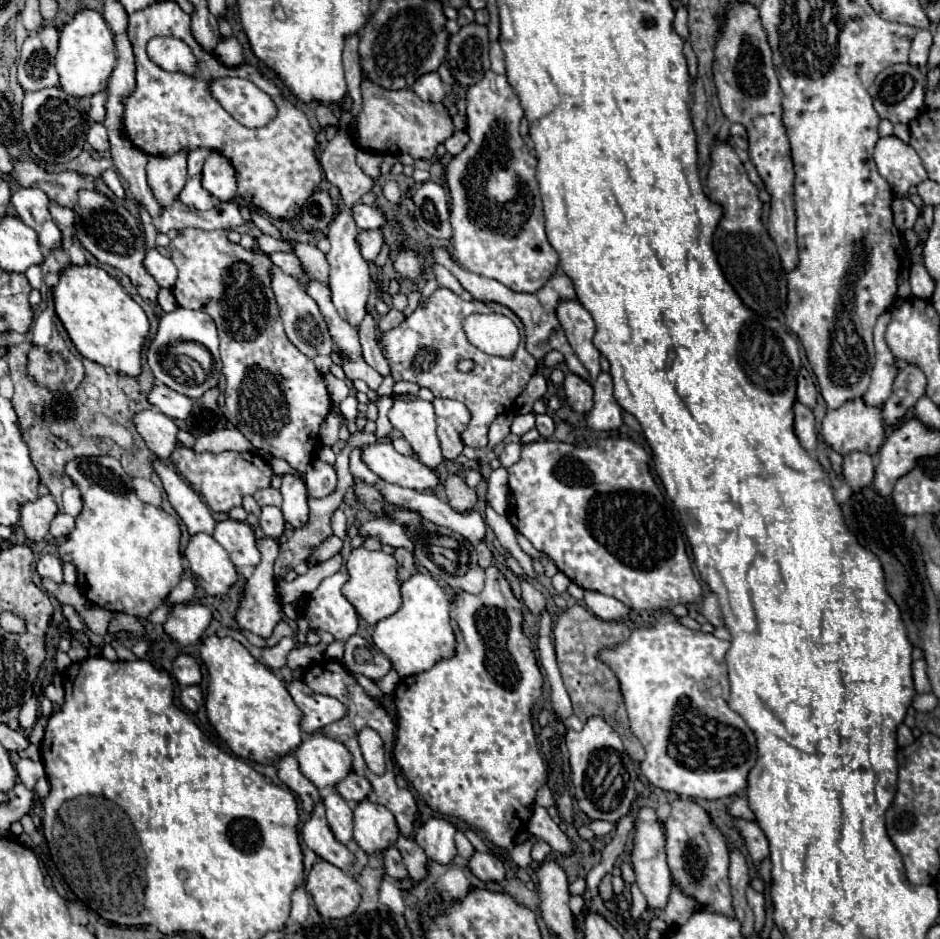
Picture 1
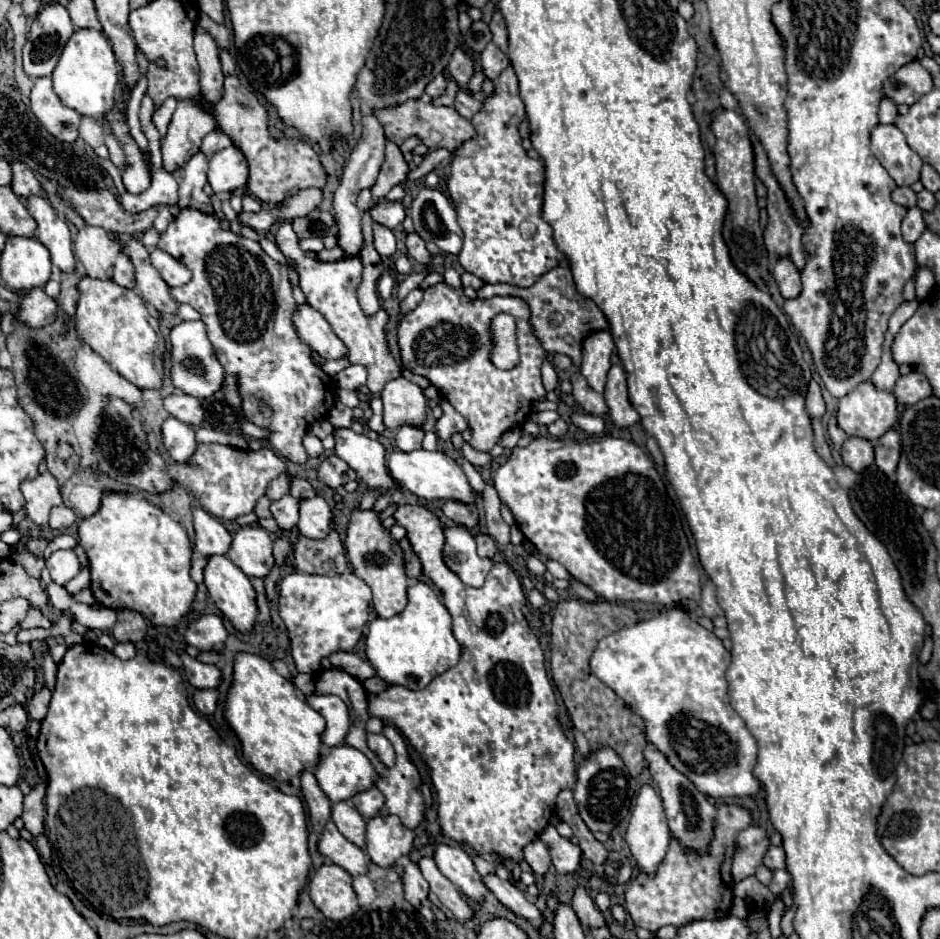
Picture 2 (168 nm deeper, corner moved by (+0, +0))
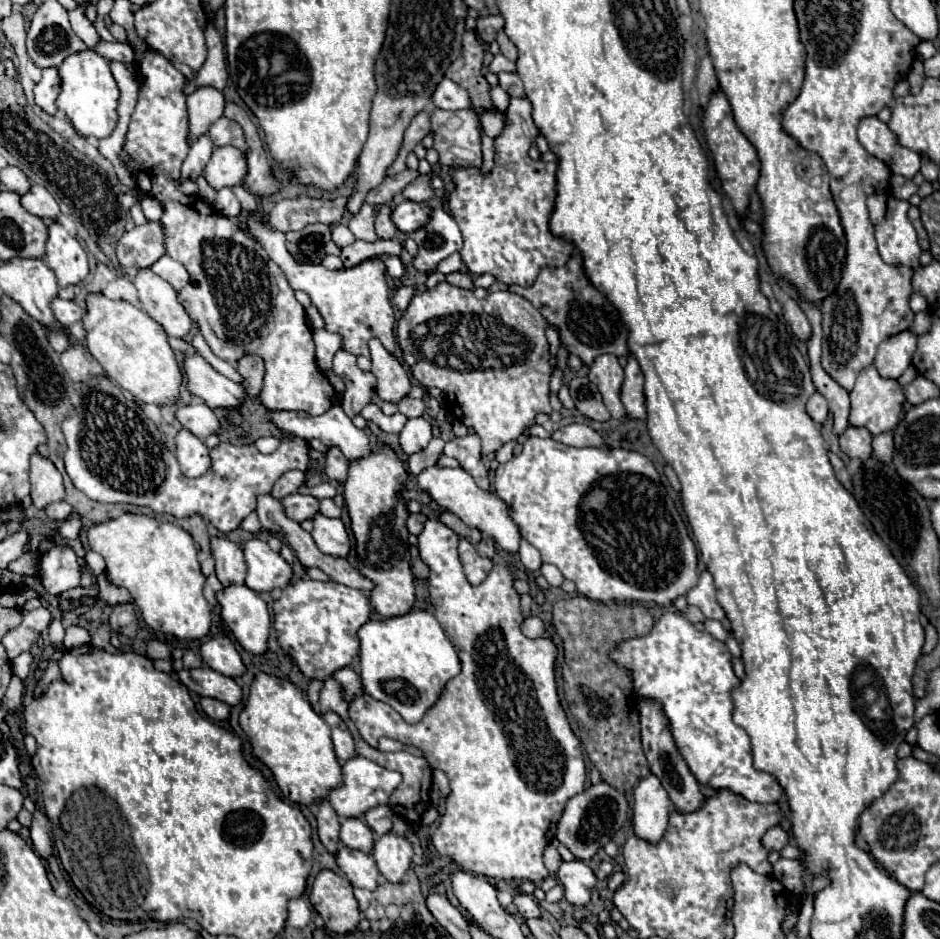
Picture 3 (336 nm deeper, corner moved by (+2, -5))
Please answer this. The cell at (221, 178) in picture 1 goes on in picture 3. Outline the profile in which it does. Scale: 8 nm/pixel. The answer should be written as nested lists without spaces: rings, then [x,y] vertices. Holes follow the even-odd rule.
[[[234,146],[214,148],[210,162],[204,170],[206,182],[214,188],[234,188],[242,186],[246,178],[246,156]]]

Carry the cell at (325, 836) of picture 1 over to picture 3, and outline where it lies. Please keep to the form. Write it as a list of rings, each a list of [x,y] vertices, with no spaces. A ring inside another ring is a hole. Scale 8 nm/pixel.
[[[340,846],[334,856],[338,868],[354,888],[368,888],[368,890],[376,888],[378,868],[374,866],[374,858],[370,854],[364,854],[348,846]]]

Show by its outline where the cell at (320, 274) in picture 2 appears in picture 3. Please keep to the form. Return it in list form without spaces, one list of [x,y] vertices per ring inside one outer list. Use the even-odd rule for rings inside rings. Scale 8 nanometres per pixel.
[[[258,214],[248,216],[246,226],[248,226],[250,234],[268,252],[268,256],[282,268],[292,290],[304,290],[310,296],[312,304],[318,308],[318,312],[324,320],[324,328],[328,332],[342,336],[342,348],[346,352],[370,358],[368,342],[372,338],[378,338],[390,354],[398,352],[398,346],[394,340],[394,320],[396,318],[394,318],[394,310],[388,302],[388,286],[386,286],[386,278],[384,278],[382,260],[372,258],[354,268],[328,270],[322,264],[296,262],[294,256],[286,250],[284,234],[280,230],[270,228],[266,222],[262,222],[262,218]]]

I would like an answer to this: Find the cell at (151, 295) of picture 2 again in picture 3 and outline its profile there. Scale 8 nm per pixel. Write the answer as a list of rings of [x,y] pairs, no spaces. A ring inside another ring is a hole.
[[[144,268],[136,274],[134,286],[138,290],[138,300],[142,308],[172,336],[182,338],[190,332],[192,322],[178,300],[178,292],[162,278]]]

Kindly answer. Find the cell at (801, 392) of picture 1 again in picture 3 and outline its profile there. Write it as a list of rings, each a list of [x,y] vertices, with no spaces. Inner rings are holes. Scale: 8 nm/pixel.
[[[814,392],[814,394],[808,398],[808,402],[806,402],[806,412],[808,412],[808,416],[810,416],[814,422],[818,422],[818,424],[822,424],[822,422],[826,420],[826,416],[828,416],[828,402],[824,400],[824,396],[822,396],[820,392]]]

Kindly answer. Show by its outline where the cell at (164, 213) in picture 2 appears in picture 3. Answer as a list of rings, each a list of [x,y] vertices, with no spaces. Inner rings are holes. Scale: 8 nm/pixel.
[[[146,196],[146,198],[142,200],[142,210],[144,210],[144,216],[146,216],[150,222],[158,222],[158,220],[162,218],[162,214],[164,214],[160,202],[158,202],[156,198],[152,198],[152,196]]]

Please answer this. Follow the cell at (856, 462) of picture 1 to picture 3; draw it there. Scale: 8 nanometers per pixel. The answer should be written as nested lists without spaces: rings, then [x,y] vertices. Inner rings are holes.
[[[848,426],[840,436],[840,450],[858,460],[868,460],[872,456],[872,434],[866,428]]]

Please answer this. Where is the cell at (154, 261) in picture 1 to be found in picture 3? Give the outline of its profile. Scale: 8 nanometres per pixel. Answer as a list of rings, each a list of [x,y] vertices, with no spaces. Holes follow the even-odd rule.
[[[164,254],[162,258],[158,258],[150,268],[152,268],[154,274],[158,274],[158,276],[164,278],[166,282],[170,282],[174,290],[180,290],[180,288],[184,288],[184,286],[190,282],[188,270],[186,270],[180,262],[172,260],[172,258],[166,256],[166,254]]]

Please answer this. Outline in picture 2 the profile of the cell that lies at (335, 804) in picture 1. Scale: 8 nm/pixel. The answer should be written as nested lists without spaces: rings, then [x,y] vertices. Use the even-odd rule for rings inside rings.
[[[348,801],[332,805],[332,821],[348,841],[352,841],[362,849],[366,847],[366,837],[364,837],[366,821],[360,813],[356,813],[356,809],[352,809],[352,805],[348,805]]]

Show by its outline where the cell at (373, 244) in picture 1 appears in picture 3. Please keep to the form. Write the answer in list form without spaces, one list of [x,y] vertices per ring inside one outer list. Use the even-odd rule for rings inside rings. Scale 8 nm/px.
[[[384,206],[376,216],[376,234],[380,240],[394,240],[402,238],[402,234],[396,230],[396,226],[390,222],[390,206]]]

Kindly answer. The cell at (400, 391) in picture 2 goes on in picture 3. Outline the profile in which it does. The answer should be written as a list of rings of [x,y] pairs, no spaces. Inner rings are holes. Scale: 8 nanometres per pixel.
[[[378,340],[370,342],[370,354],[372,354],[372,374],[376,376],[378,396],[384,402],[398,404],[402,398],[410,394],[412,388],[408,370],[400,364],[400,360],[388,354]]]

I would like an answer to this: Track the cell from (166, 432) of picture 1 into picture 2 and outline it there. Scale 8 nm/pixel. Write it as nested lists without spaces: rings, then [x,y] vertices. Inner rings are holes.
[[[170,417],[162,425],[162,433],[164,433],[164,447],[168,449],[170,457],[178,463],[190,461],[190,457],[196,453],[196,447],[198,447],[194,429],[190,425]]]

